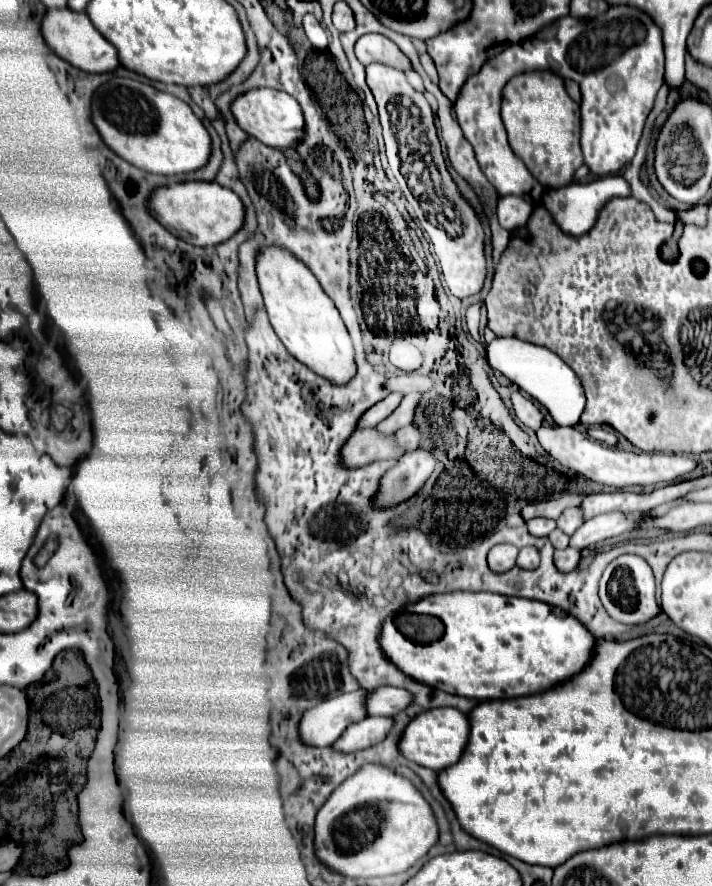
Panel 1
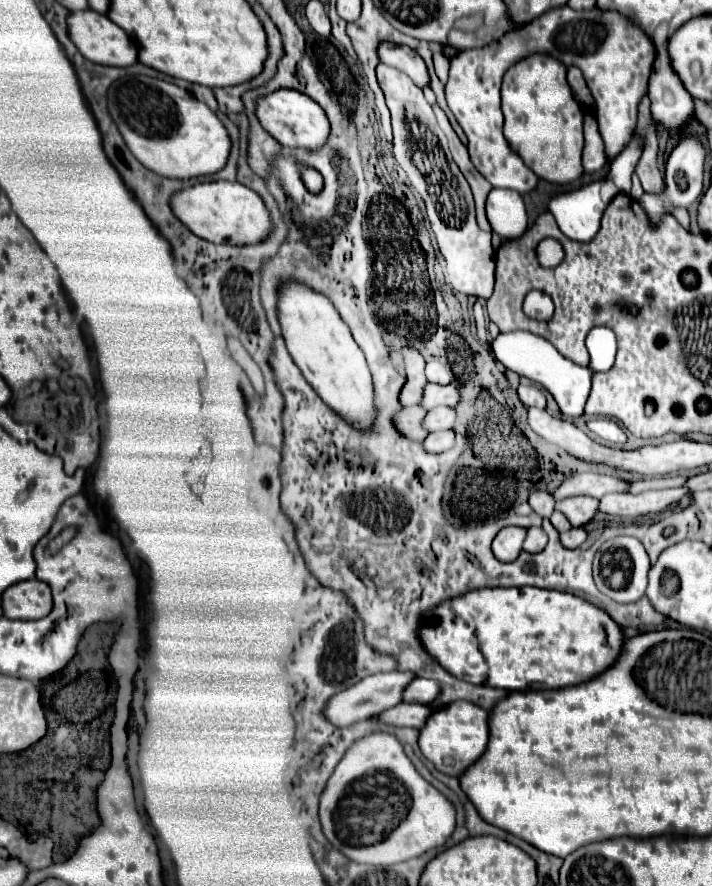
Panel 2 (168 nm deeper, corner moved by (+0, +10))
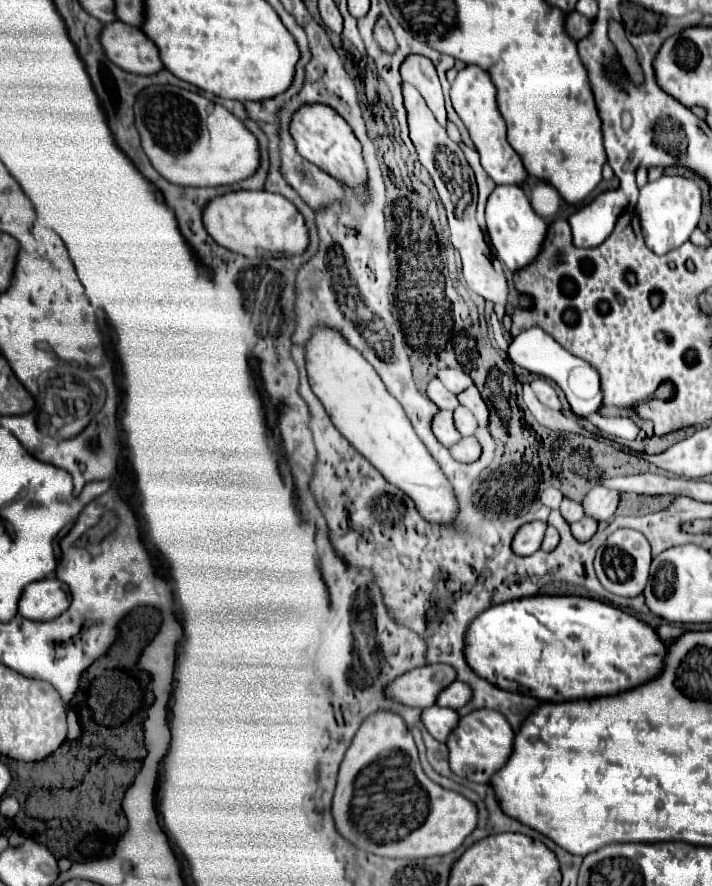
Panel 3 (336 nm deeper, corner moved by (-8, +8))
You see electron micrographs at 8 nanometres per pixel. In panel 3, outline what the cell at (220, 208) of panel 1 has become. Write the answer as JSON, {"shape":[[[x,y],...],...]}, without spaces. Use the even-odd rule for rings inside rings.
{"shape":[[[266,190],[260,192],[230,192],[214,198],[204,210],[204,226],[208,234],[224,248],[242,256],[280,258],[302,254],[308,244],[308,228],[302,212],[284,196]]]}

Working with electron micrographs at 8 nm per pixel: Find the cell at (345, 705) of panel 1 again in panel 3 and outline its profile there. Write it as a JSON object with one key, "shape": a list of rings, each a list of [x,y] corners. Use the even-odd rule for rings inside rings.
{"shape":[[[426,664],[404,676],[396,678],[388,692],[398,702],[414,708],[430,708],[436,704],[438,694],[456,680],[456,670],[448,664]]]}

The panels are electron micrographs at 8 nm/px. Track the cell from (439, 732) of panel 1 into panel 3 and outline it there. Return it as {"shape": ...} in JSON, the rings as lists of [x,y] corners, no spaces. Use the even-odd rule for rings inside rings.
{"shape":[[[478,710],[464,716],[448,740],[450,768],[472,782],[488,784],[492,776],[506,764],[514,748],[514,730],[508,720],[496,710]]]}

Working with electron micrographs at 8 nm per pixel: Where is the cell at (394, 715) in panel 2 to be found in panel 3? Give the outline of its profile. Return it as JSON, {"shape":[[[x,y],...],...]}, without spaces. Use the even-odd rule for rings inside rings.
{"shape":[[[432,706],[422,712],[422,720],[428,728],[428,732],[442,744],[448,742],[448,736],[454,732],[458,726],[458,712],[452,708],[442,708],[442,706]]]}

